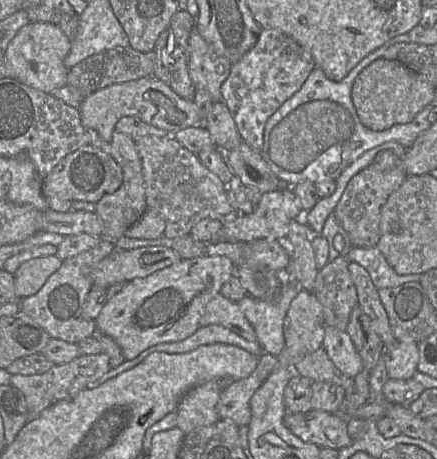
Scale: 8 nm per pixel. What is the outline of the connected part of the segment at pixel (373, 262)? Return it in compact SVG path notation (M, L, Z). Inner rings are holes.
M376 246L372 248L352 247L346 258L348 262L361 265L369 273L377 289L398 287L410 282L420 282L421 275L419 274L397 274Z

